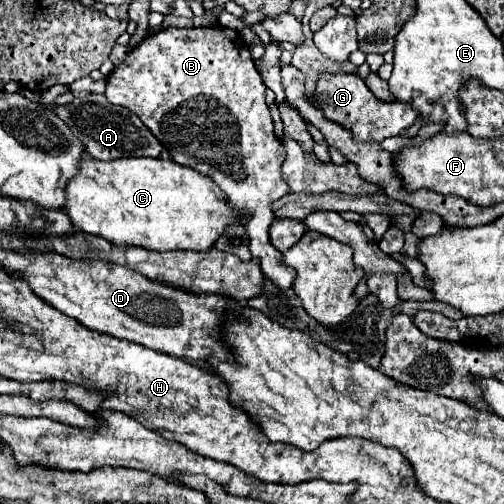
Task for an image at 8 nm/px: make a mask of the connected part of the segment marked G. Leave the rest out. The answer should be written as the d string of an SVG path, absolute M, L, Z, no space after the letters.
M322 73L316 81L316 91L312 95L312 105L324 111L324 117L346 127L352 131L354 141L384 141L394 135L402 135L404 129L408 129L418 113L412 109L412 105L402 101L384 103L374 97L372 91L368 91L366 83L356 73Z

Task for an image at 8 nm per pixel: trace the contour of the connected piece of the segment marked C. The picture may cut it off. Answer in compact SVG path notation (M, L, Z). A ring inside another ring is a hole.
M86 157L80 173L68 183L66 193L68 209L64 211L70 215L72 225L84 233L104 237L114 245L136 245L152 251L210 251L226 227L242 223L240 213L232 209L220 187L210 177L170 159L128 157L116 161L96 161Z

